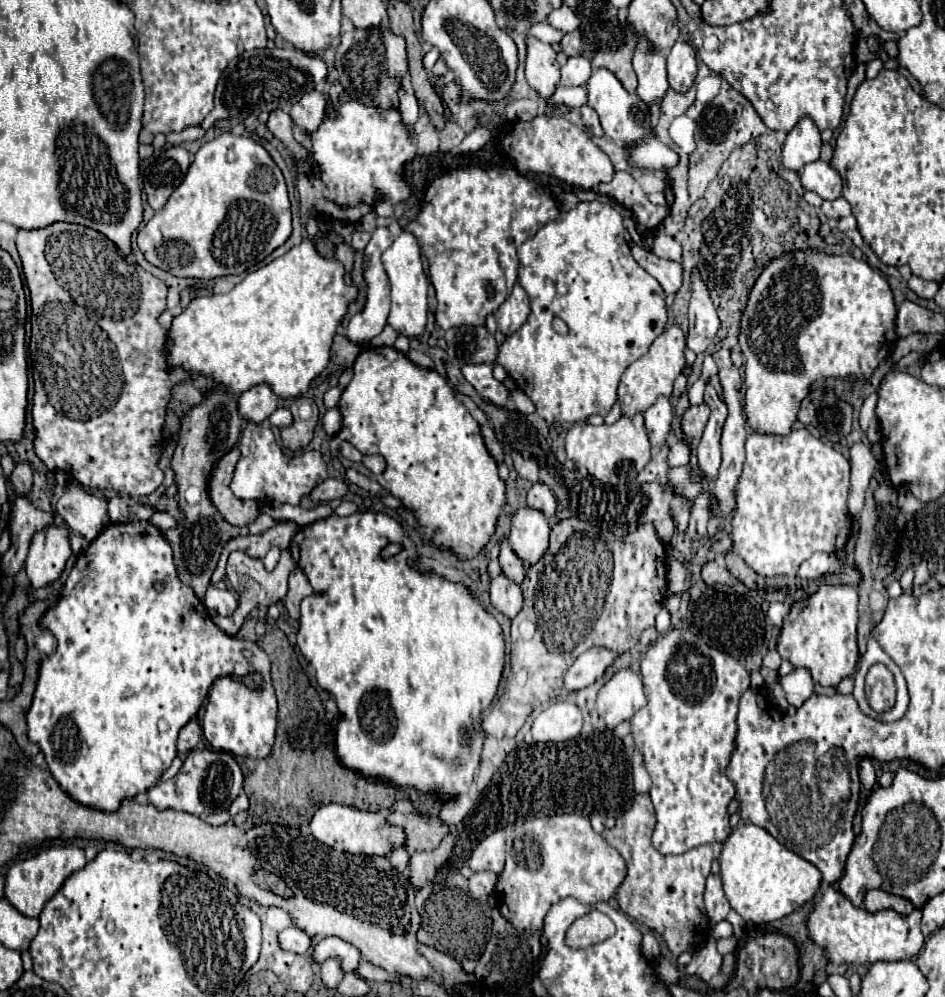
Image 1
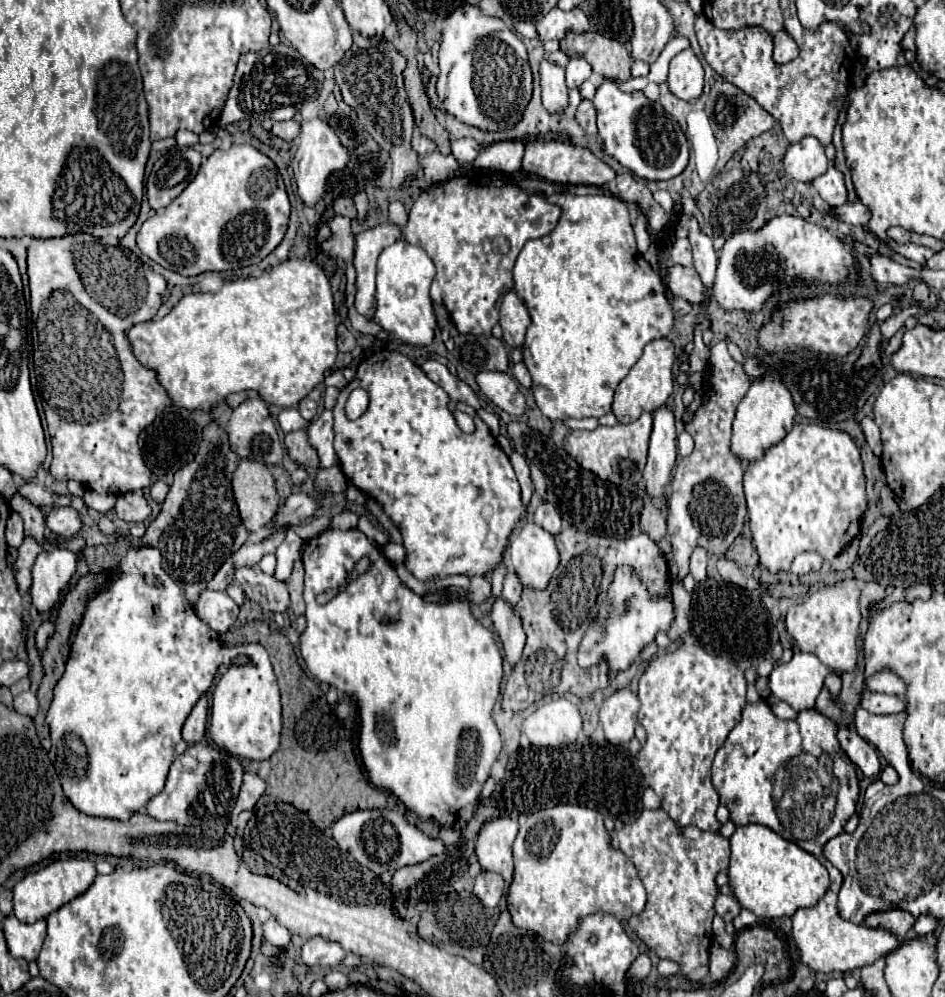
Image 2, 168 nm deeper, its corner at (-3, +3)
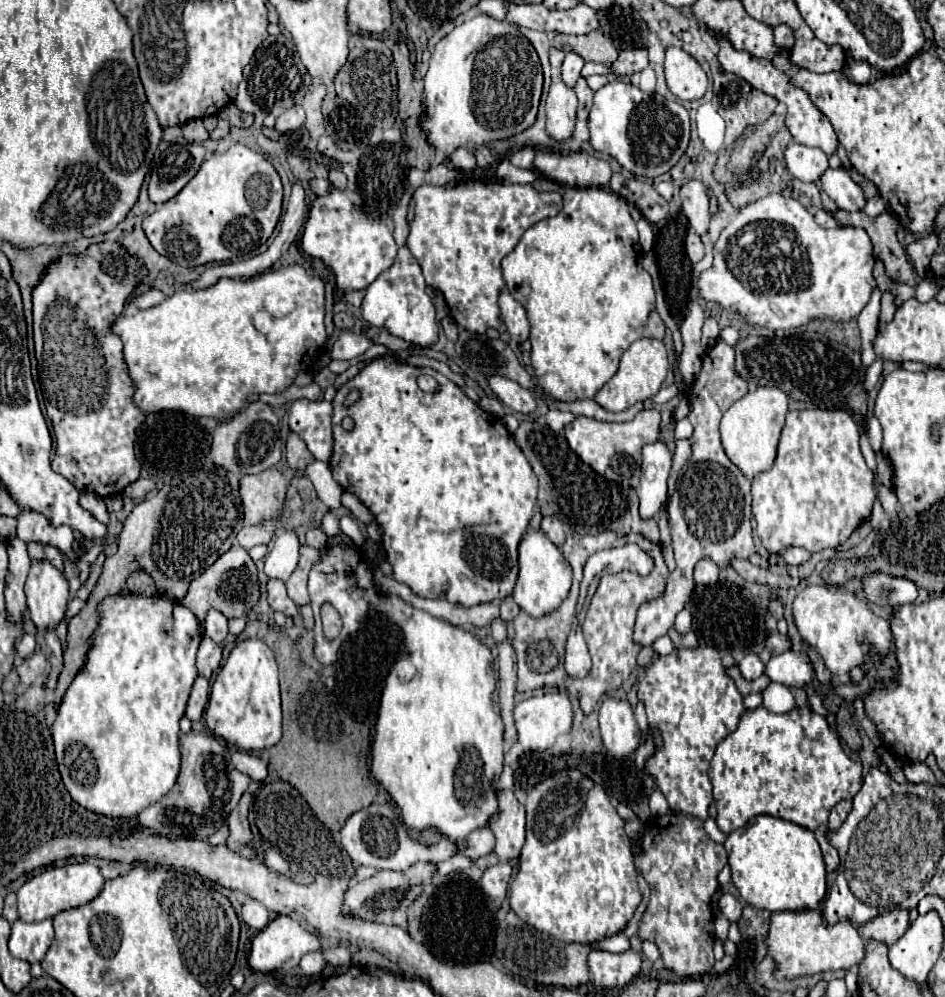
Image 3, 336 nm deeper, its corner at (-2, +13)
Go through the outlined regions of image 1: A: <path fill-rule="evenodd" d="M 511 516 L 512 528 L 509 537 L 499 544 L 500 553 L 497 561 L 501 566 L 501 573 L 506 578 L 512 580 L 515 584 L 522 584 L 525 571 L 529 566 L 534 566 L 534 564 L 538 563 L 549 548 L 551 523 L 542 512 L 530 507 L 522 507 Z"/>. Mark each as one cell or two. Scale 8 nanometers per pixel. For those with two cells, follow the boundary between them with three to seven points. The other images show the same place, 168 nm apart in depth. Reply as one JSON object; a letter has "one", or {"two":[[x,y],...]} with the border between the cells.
{"A":{"two":[[507,538],[509,546],[526,569]]}}

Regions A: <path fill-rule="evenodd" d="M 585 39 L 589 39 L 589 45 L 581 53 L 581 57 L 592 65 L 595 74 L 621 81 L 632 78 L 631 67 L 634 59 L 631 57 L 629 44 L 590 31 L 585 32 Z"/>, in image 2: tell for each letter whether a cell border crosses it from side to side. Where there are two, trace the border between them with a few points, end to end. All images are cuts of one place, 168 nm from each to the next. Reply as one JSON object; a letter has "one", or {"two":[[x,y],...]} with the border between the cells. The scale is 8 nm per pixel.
{"A":"one"}

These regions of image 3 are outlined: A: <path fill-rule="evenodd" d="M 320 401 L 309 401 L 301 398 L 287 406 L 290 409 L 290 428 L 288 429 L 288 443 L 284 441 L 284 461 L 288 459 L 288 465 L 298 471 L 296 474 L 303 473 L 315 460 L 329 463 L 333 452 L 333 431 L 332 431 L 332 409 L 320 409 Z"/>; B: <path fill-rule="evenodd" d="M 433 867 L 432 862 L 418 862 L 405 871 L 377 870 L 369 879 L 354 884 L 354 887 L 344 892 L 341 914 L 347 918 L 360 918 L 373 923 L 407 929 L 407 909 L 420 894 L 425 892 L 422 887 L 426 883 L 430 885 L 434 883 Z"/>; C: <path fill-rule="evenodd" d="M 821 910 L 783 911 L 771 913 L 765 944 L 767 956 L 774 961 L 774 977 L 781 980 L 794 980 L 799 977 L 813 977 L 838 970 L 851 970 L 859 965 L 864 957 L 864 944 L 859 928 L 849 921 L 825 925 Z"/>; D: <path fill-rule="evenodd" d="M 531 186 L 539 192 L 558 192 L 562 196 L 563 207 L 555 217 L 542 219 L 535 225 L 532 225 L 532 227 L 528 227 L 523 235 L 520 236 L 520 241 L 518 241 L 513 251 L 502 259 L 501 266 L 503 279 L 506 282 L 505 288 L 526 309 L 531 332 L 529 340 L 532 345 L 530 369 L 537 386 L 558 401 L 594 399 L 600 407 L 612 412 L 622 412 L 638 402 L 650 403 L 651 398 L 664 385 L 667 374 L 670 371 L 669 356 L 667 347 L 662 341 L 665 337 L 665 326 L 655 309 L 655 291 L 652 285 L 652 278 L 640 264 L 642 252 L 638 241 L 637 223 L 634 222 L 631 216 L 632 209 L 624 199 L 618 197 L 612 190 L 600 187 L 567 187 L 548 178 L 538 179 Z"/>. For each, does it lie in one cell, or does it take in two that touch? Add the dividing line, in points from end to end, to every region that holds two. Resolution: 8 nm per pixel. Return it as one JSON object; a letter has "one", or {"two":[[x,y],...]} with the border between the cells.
{"A":{"two":[[288,431],[292,431],[305,444],[315,459]]},"B":"one","C":"one","D":{"two":[[661,340],[649,337],[638,338],[620,356],[615,372],[593,395],[593,398]]}}

